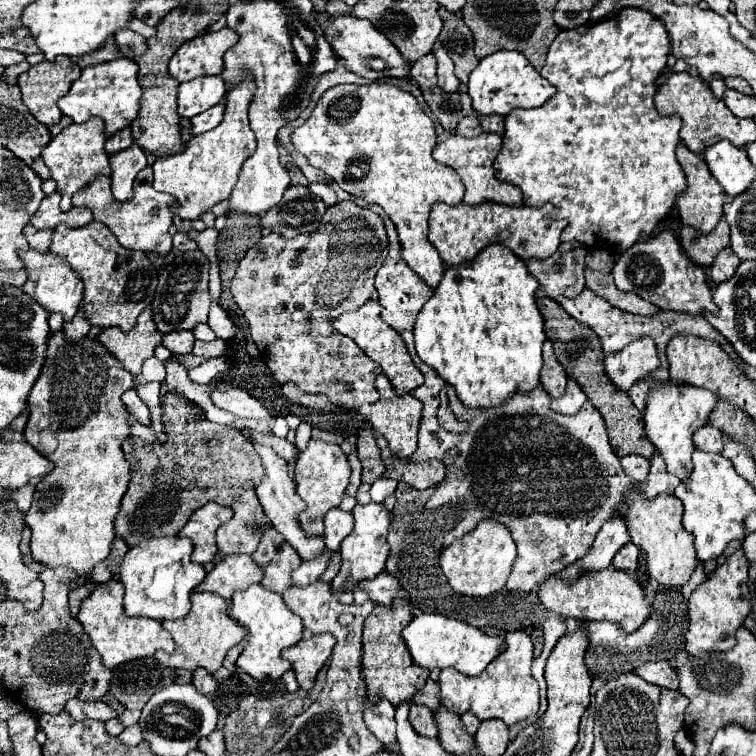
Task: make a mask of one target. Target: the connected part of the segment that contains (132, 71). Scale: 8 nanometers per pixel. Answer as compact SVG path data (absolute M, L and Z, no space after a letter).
M116 58L112 62L88 66L82 70L82 76L72 84L70 92L58 100L58 108L64 116L70 116L73 122L86 122L90 116L98 116L106 124L106 136L114 136L118 130L130 126L140 110L142 88L138 84L138 66L134 60Z

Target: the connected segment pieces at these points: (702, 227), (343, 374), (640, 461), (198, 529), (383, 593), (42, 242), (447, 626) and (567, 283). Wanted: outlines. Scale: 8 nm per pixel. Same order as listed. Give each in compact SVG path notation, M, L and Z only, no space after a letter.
M684 144L678 146L676 154L678 154L678 162L680 162L680 166L682 166L684 174L686 174L686 180L688 180L686 192L676 200L682 224L692 226L700 234L710 234L716 228L716 224L720 222L720 218L722 218L722 206L726 204L728 196L726 196L724 188L716 182L716 178L710 174L710 170L708 170L708 166L706 166L706 162L704 162L704 158L700 154L690 152Z
M346 200L330 206L318 228L310 234L300 234L292 240L278 234L268 234L246 252L246 256L240 260L230 290L250 324L252 340L260 348L268 368L279 383L293 382L307 393L326 394L336 406L354 410L362 404L374 404L378 400L374 380L382 372L380 364L364 356L358 344L354 344L350 338L332 332L330 322L340 312L356 310L370 300L374 292L374 276L388 254L386 250L388 238L382 218L372 210L360 208Z
M630 454L630 456L620 458L620 464L622 464L622 468L624 468L624 472L626 472L628 476L632 476L634 480L646 482L646 478L648 478L648 468L650 468L650 460L648 460L648 458Z
M208 502L202 508L198 508L192 514L192 518L188 520L188 524L180 530L178 536L186 536L194 544L192 560L196 564L206 564L214 558L214 554L218 552L214 534L224 522L228 522L232 518L232 514L234 514L232 508Z
M382 572L380 576L374 576L372 580L362 580L358 584L352 584L344 590L356 590L356 588L364 590L372 602L382 604L382 606L392 606L394 598L404 596L400 582L394 576L386 574L386 572Z
M28 224L28 226L24 228L24 236L26 236L30 248L36 248L36 250L48 250L48 248L50 248L52 232L54 232L54 228L38 230L38 228L34 228L32 224Z
M420 614L416 616L404 630L402 638L412 654L414 664L434 670L434 668L456 668L458 672L466 676L482 674L484 668L500 654L502 636L488 636L476 626L470 626L466 622L446 618L442 614Z
M564 242L560 248L550 256L548 260L528 260L528 272L538 280L538 290L536 296L548 296L552 300L564 298L564 296L578 296L584 290L584 258L588 250L582 244L576 242Z

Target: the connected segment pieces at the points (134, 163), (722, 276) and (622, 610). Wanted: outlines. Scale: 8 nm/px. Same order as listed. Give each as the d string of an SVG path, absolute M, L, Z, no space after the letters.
M136 144L110 156L112 194L116 196L116 200L124 202L132 196L132 182L136 174L144 168L144 162L146 162L146 154Z
M724 248L724 252L720 252L720 256L716 256L716 260L710 268L710 278L716 284L730 280L734 276L738 264L740 264L740 258L730 248Z
M608 568L604 572L592 572L592 576L580 576L576 584L560 584L560 580L548 578L538 592L542 604L558 614L560 618L576 618L580 622L588 620L608 620L620 624L620 628L628 634L636 632L652 614L650 602L644 596L642 586L626 572Z

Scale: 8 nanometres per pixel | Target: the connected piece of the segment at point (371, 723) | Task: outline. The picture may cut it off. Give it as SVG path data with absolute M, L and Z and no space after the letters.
M366 700L366 710L364 710L366 726L384 744L384 748L392 748L392 744L396 744L396 720L394 720L394 712L396 712L396 708L392 704L388 704L388 700L382 700L380 704L368 704L368 700Z

